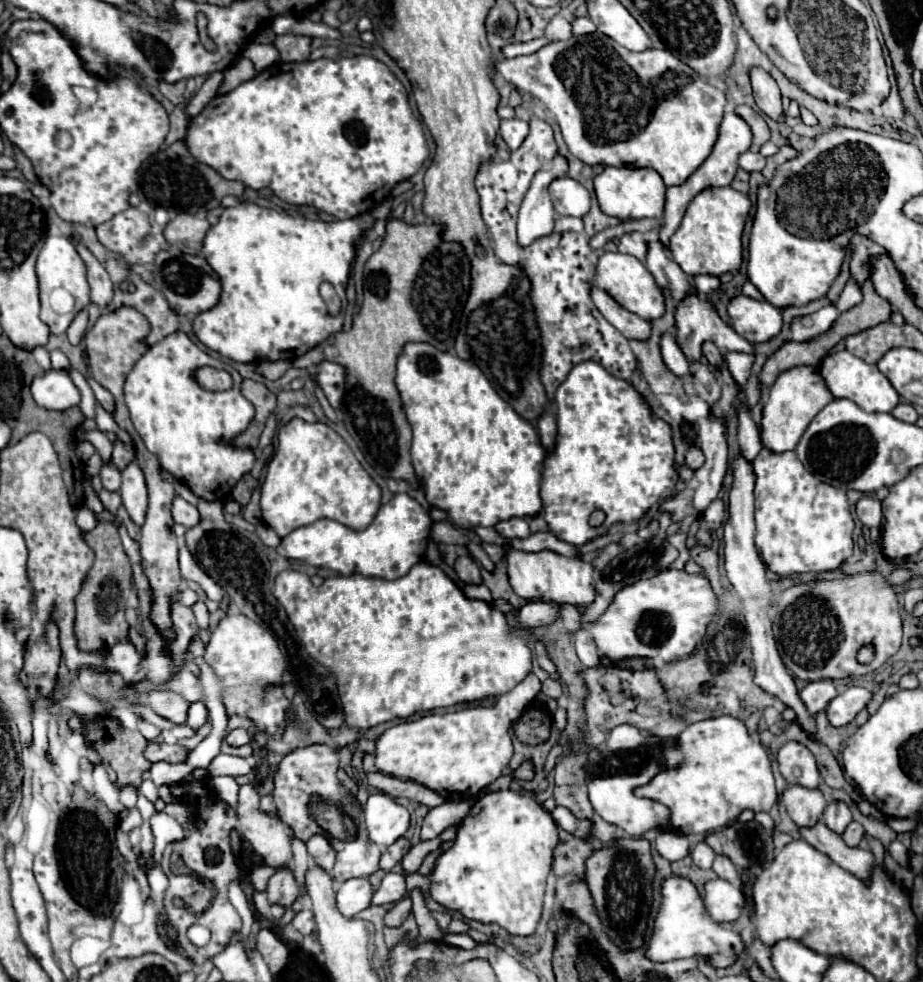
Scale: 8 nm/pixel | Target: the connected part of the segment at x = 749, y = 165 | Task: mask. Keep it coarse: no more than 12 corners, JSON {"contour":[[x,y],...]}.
{"contour":[[760,153],[740,155],[744,171],[762,171],[766,159]]}

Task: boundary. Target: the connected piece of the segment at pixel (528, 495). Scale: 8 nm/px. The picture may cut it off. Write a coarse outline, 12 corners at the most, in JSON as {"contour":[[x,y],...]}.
{"contour":[[408,343],[412,465],[462,529],[542,511],[546,451],[474,363]]}

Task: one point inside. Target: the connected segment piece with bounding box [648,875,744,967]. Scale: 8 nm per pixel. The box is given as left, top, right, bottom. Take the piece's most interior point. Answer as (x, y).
(683, 928)

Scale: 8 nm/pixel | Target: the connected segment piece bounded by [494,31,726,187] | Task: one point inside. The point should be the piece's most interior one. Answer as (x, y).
(615, 107)

